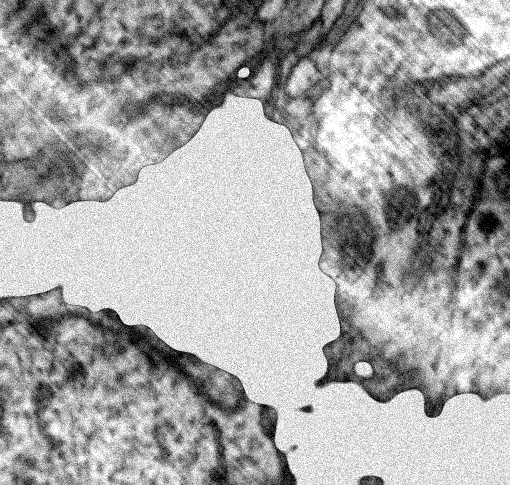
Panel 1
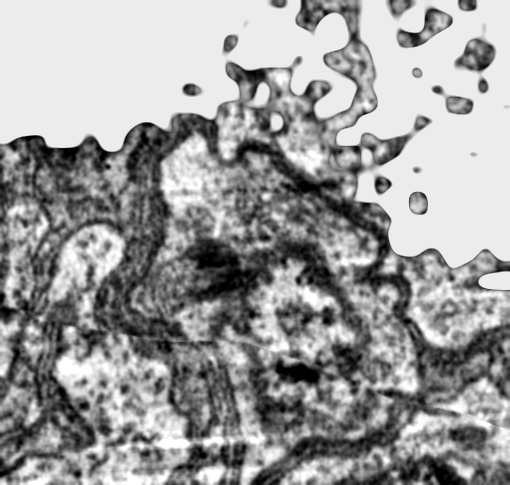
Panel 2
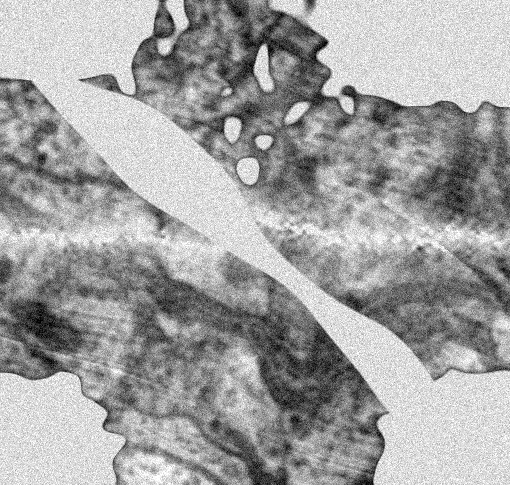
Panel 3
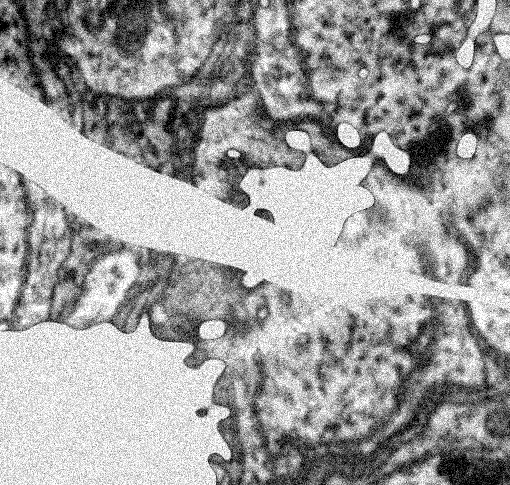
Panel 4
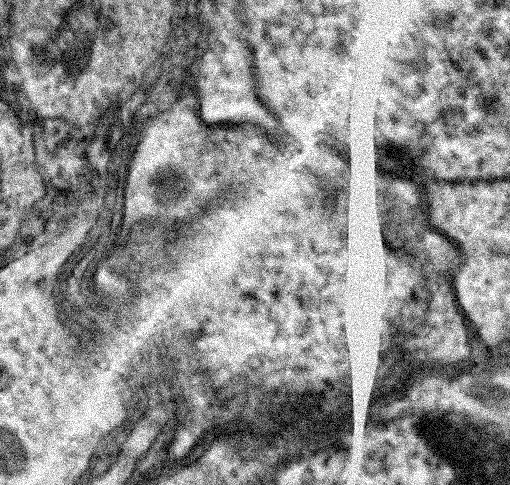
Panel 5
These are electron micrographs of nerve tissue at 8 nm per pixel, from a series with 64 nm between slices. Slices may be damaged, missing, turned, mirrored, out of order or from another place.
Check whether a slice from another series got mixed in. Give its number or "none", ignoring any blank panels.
none

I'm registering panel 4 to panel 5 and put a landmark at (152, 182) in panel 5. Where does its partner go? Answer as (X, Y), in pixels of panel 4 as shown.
(224, 167)

